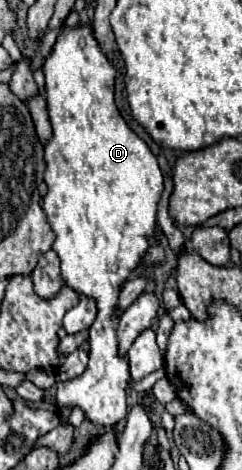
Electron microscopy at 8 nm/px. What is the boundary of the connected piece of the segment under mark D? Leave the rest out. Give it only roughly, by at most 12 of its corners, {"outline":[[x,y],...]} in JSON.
{"outline":[[90,28],[44,64],[44,214],[64,282],[96,300],[88,368],[56,404],[126,416],[122,284],[162,172],[114,104]]}

